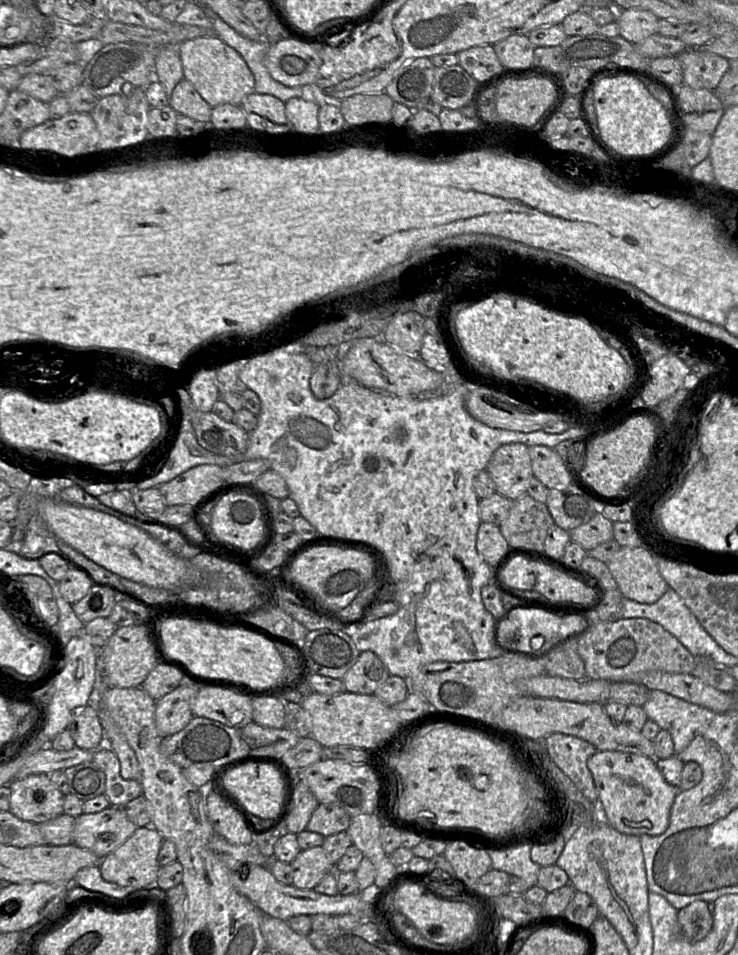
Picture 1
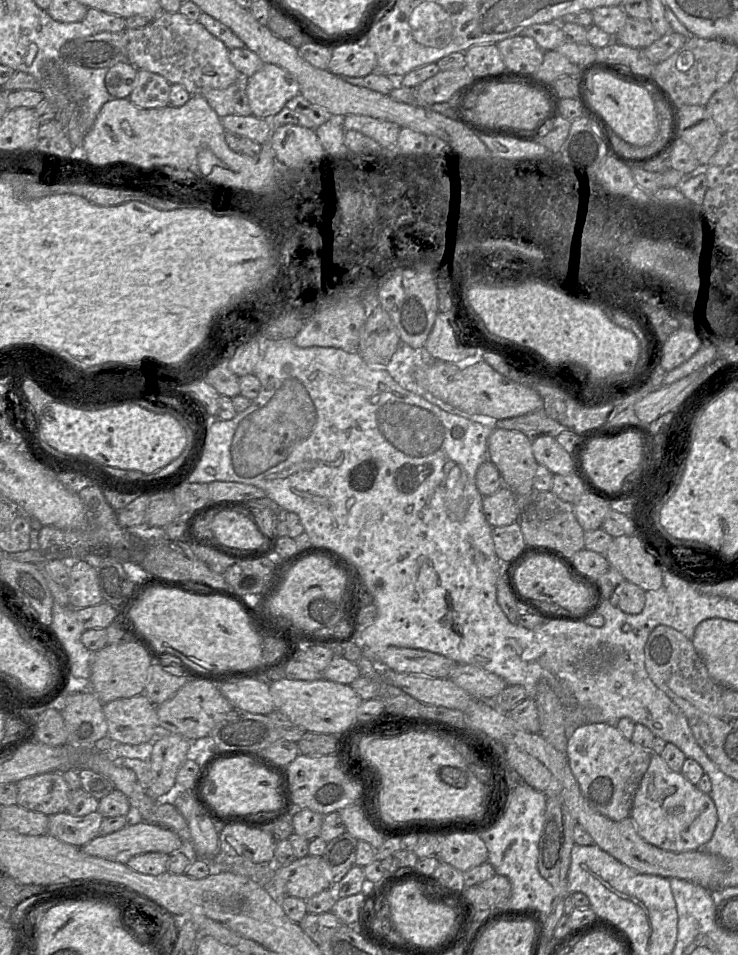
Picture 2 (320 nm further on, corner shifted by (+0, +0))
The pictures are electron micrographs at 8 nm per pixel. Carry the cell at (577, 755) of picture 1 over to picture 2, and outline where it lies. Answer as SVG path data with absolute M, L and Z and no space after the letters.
M591 723L576 728L568 738L566 756L580 790L590 806L614 821L630 817L632 803L646 773L652 750L626 739L615 723Z

